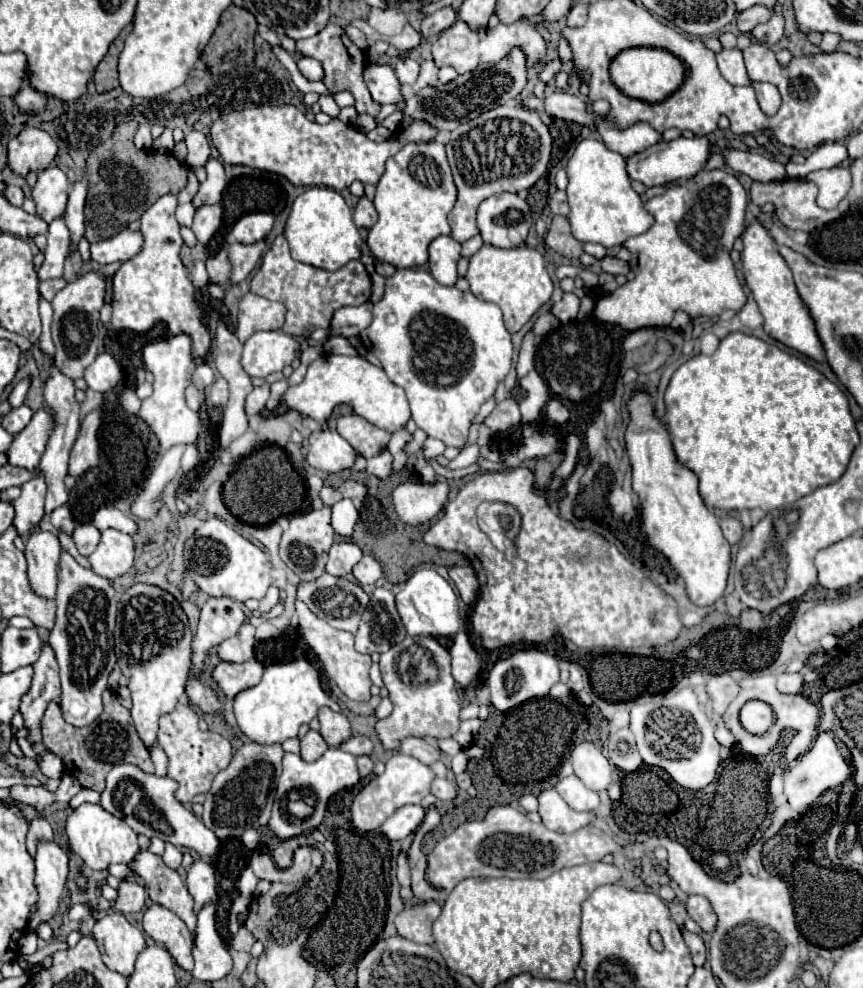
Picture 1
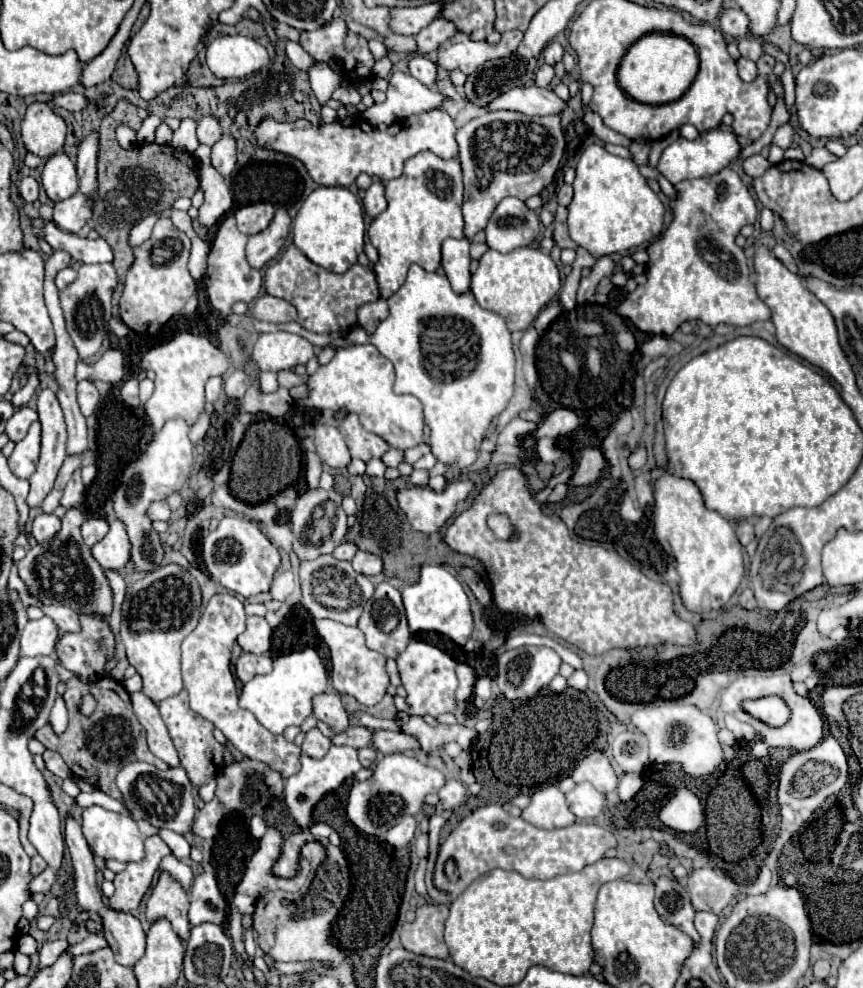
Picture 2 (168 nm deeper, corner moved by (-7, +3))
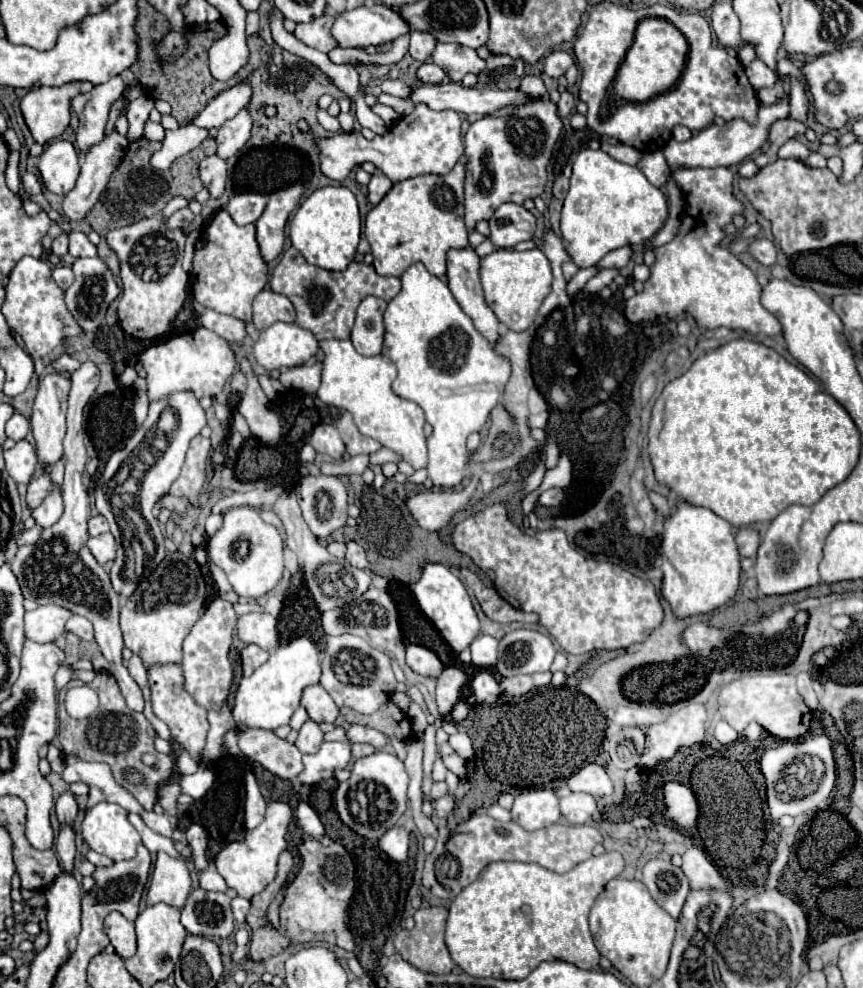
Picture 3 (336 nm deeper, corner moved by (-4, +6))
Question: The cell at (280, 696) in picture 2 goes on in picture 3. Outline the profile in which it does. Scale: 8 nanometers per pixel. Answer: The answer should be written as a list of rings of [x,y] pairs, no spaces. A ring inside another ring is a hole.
[[[299,637],[289,645],[283,645],[275,653],[271,653],[269,661],[261,665],[253,675],[241,679],[235,695],[235,707],[231,713],[237,725],[275,731],[277,727],[289,723],[291,715],[299,709],[303,689],[319,683],[319,677],[321,677],[321,663],[315,643],[307,637]]]

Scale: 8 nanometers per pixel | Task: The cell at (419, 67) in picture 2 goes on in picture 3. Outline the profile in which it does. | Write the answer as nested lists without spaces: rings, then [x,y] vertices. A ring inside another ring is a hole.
[[[425,61],[421,63],[421,67],[417,69],[417,77],[423,83],[441,83],[445,79],[445,71],[441,67],[437,67],[433,61]]]

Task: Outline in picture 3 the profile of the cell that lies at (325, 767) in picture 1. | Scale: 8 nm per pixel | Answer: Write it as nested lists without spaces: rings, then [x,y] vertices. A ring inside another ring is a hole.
[[[323,743],[313,755],[303,755],[305,769],[297,777],[303,785],[317,785],[333,777],[337,769],[345,769],[351,763],[351,743]]]

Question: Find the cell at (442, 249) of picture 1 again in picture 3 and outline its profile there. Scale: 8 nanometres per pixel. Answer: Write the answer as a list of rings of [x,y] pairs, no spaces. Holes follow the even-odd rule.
[[[471,247],[447,251],[447,285],[461,309],[473,319],[475,327],[491,343],[495,343],[499,339],[499,321],[483,299],[479,283],[479,257]]]

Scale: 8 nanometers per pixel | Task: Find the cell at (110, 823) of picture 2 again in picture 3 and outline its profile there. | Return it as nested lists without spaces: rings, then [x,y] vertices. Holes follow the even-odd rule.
[[[97,803],[83,819],[81,835],[87,845],[113,861],[133,859],[141,837],[129,823],[127,811],[113,803]]]

